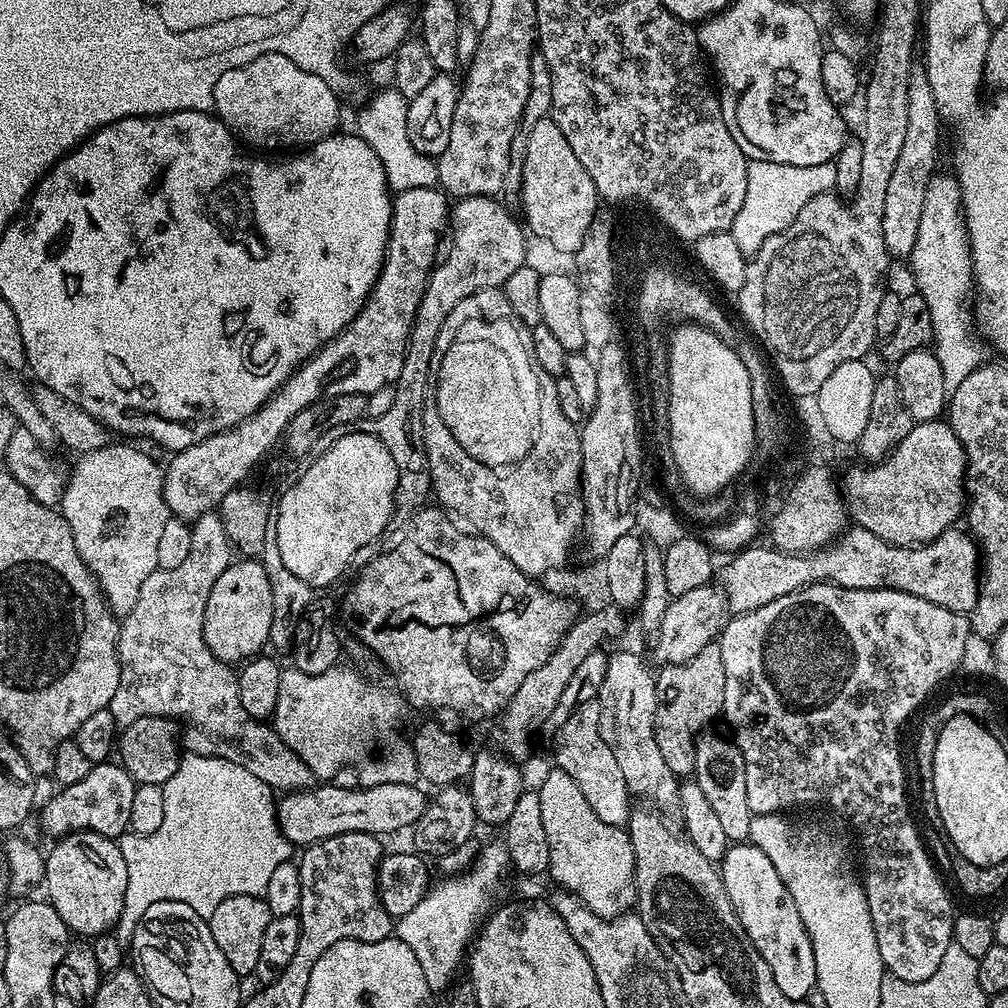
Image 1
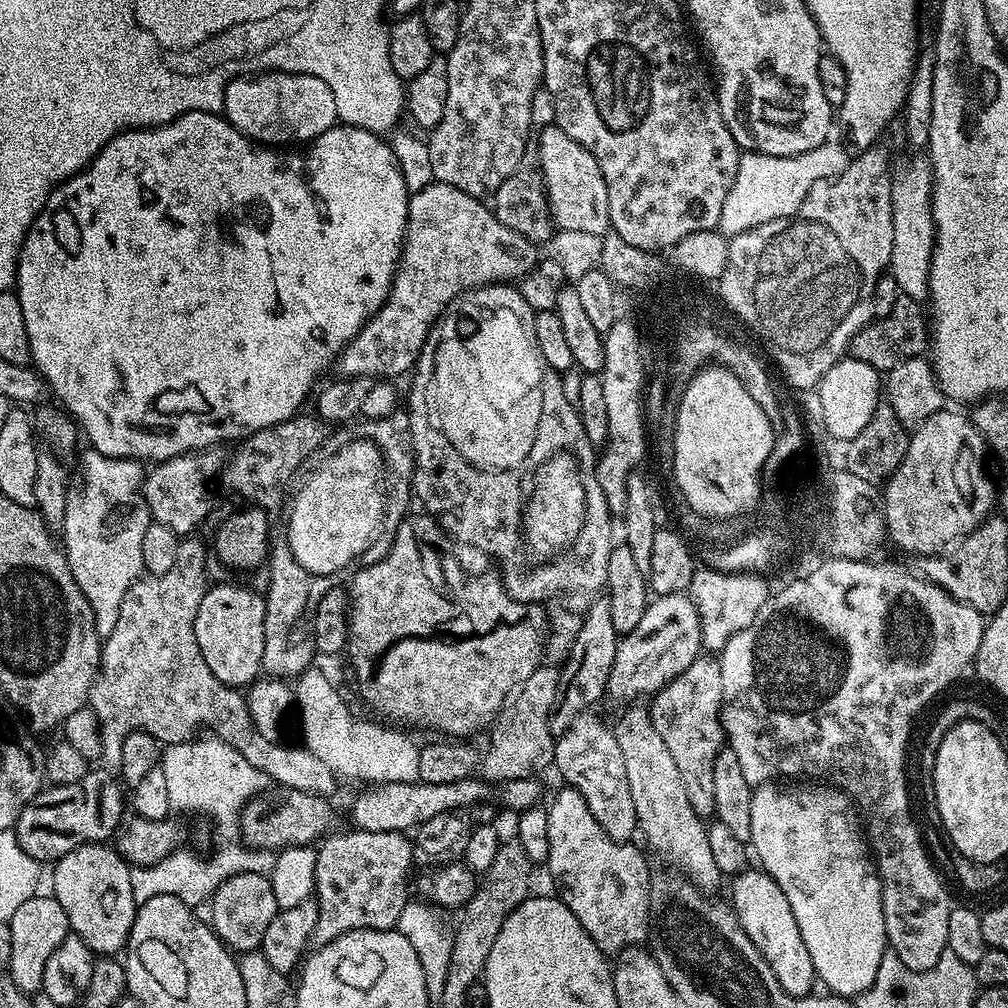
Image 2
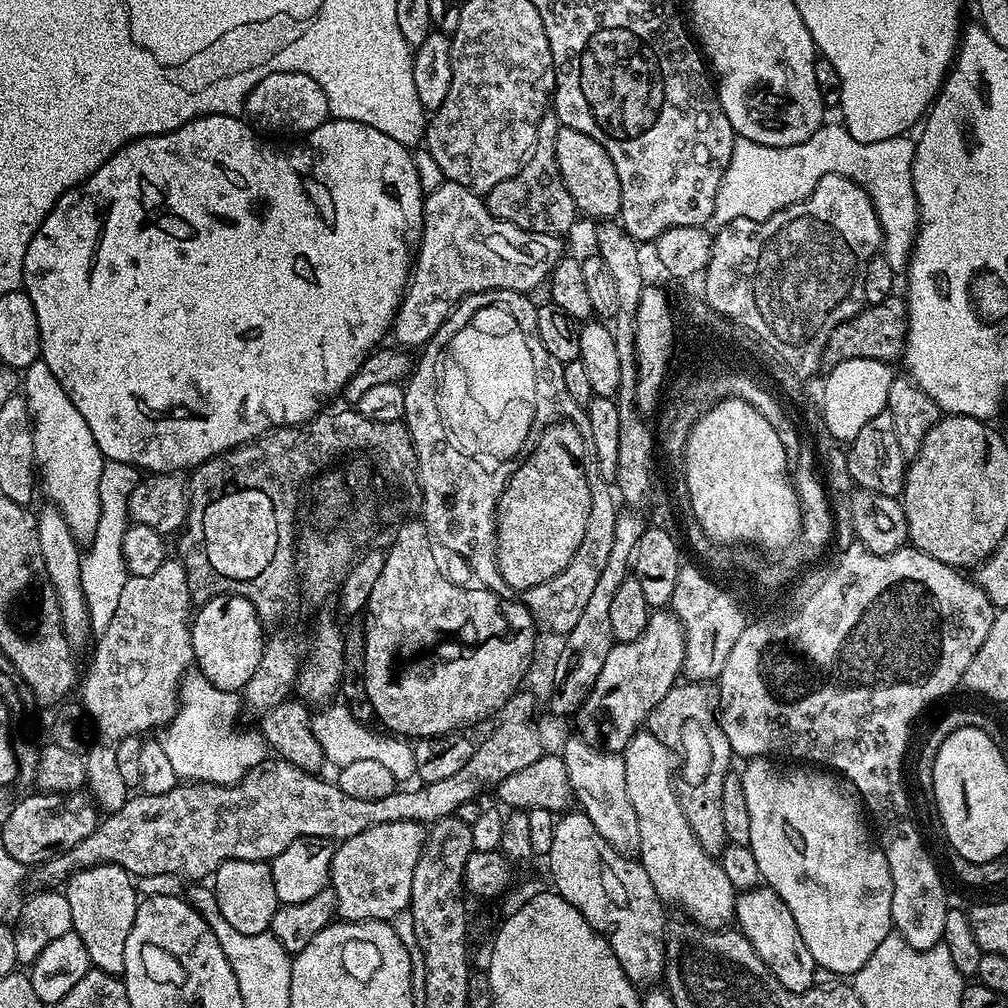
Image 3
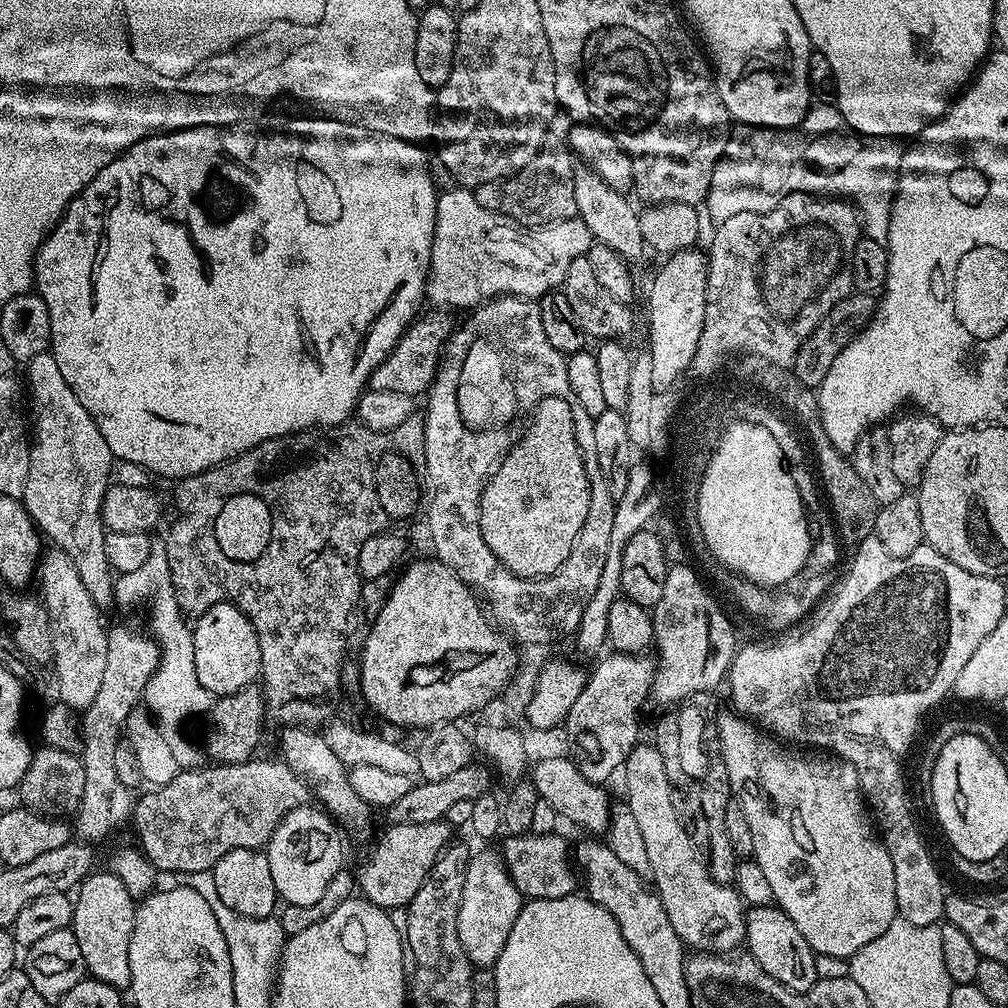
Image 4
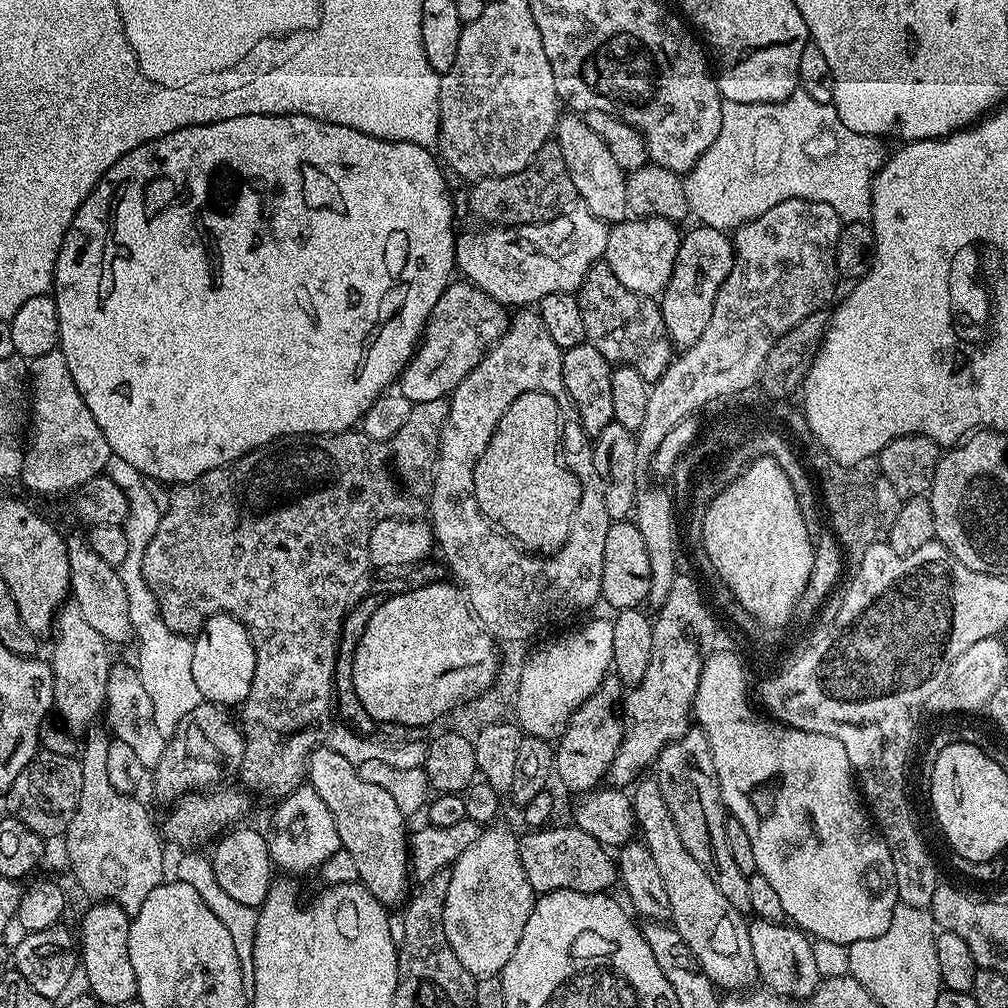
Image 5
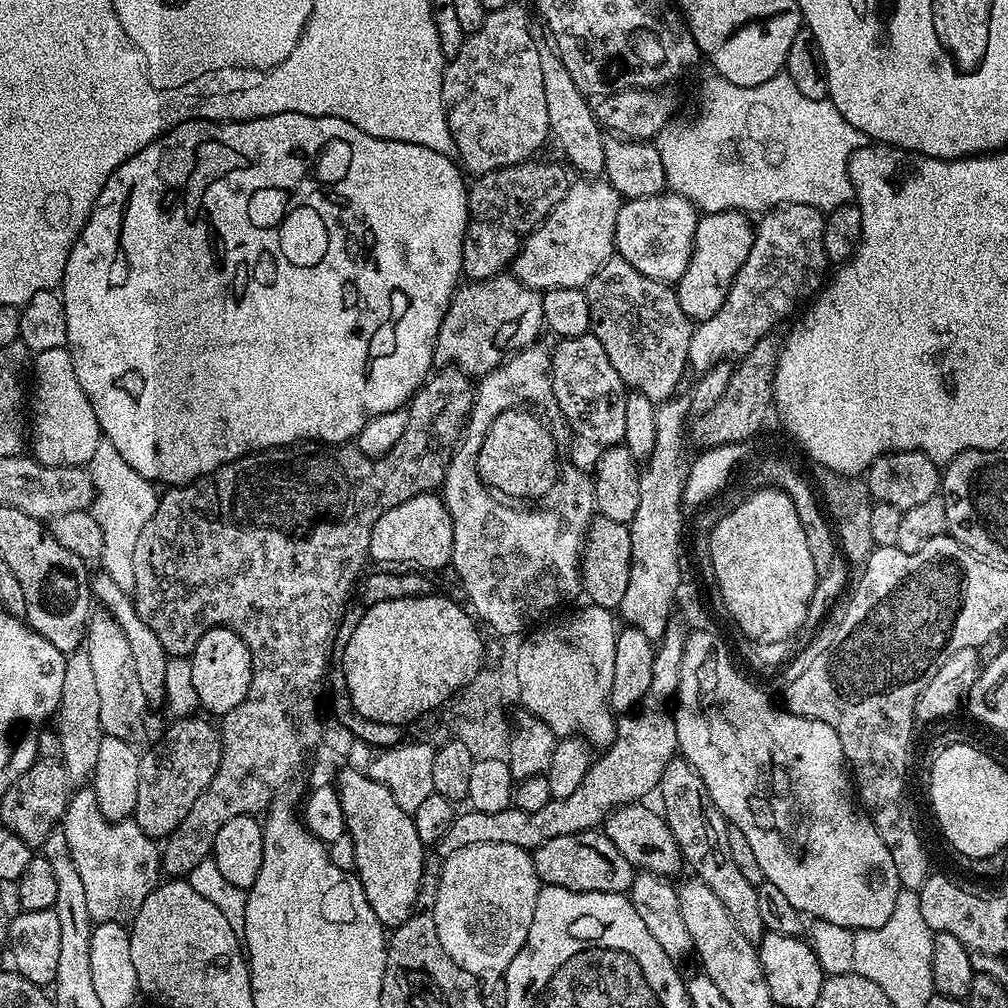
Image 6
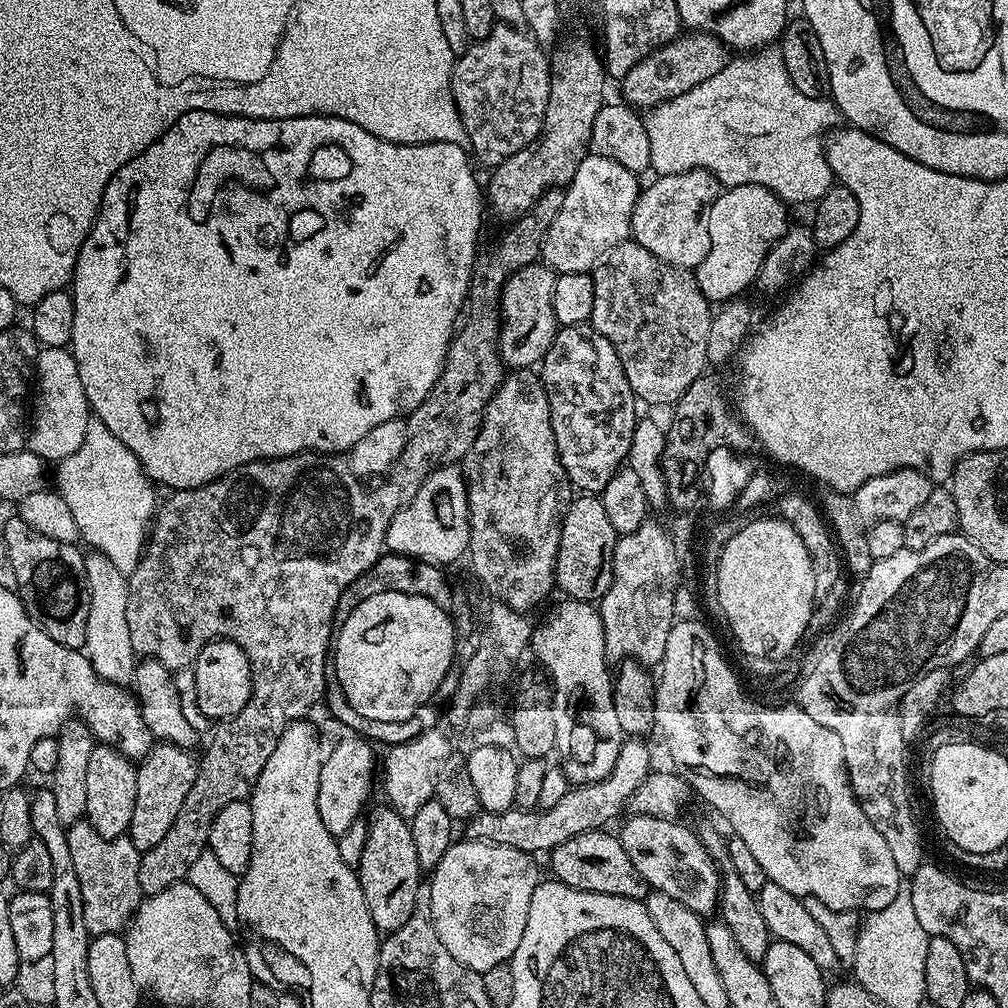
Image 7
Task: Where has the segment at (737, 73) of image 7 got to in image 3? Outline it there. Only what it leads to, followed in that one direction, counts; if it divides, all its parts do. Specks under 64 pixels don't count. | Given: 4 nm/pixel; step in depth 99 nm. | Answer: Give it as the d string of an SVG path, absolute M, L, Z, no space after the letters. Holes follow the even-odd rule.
M825 122L806 142L798 142L794 146L762 146L758 142L737 139L732 146L730 162L726 166L726 174L722 174L722 182L716 195L716 209L712 220L717 225L729 224L738 218L765 220L781 212L786 206L805 200L816 188L816 183L826 174L838 174L861 184L870 194L874 210L878 214L880 229L884 231L882 254L890 262L890 266L900 274L908 267L908 257L912 254L912 246L916 243L916 230L920 223L920 207L916 204L914 182L912 181L912 163L916 153L916 140L905 134L886 138L882 142L858 142L844 129L843 123Z

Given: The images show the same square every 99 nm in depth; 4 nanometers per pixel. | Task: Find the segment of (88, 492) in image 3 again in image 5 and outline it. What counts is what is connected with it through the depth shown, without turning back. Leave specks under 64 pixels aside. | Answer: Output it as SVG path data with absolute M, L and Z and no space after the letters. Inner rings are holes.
M57 350L34 358L30 362L30 439L19 479L32 492L72 494L90 478L101 475L112 455L106 434L94 422L90 406L82 402L82 394L70 378L70 366L66 366L63 354ZM69 535L67 541L72 583L70 596L78 610L82 610L82 618L86 618L87 624L94 626L94 630L98 630L98 634L102 634L106 641L131 641L134 633L130 622L130 606L126 606L126 586L122 586L119 571L112 568L110 562L102 562L83 535Z

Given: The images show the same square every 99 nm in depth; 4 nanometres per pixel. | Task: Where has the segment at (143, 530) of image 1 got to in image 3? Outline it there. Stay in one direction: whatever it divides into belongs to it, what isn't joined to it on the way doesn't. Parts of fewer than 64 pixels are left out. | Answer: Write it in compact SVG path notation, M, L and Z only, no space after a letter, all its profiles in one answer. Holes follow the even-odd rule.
M105 461L102 481L99 482L99 501L102 502L102 512L99 515L97 533L81 555L80 569L82 570L82 590L86 598L88 617L91 622L91 633L101 636L113 616L117 612L119 595L130 575L125 566L122 554L122 538L130 527L128 514L129 494L140 481L139 469L132 464Z

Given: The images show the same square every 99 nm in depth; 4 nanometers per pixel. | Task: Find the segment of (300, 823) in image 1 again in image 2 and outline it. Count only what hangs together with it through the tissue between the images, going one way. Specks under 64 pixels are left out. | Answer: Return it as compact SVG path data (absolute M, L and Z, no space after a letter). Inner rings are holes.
M469 778L458 782L438 782L425 784L399 780L393 784L387 782L368 786L352 800L353 829L361 832L402 832L407 833L430 818L438 818L443 812L471 809L473 804L493 799L493 785L483 778Z

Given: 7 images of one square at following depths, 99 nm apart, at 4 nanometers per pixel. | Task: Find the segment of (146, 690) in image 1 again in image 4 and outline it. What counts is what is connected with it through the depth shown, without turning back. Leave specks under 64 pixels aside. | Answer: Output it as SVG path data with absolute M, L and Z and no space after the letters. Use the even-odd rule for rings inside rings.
M120 624L117 628L109 627L108 649L106 650L106 671L102 677L102 686L98 694L94 694L94 702L90 702L88 708L82 712L82 727L80 733L84 739L84 749L80 752L80 760L86 770L86 787L82 789L82 802L79 810L74 813L74 828L79 839L84 842L92 840L104 840L111 832L119 830L123 824L127 825L132 818L134 807L133 789L122 786L114 767L114 746L121 743L122 729L128 723L128 715L137 711L138 705L144 699L144 691L154 674L156 667L160 665L160 648L156 645L151 635L139 632L136 628L127 628Z

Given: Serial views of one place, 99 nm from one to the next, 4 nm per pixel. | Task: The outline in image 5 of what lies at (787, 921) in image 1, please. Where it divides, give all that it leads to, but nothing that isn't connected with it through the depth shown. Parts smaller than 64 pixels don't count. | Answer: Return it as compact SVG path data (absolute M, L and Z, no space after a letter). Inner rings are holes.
M753 919L749 923L748 933L750 934L750 947L754 949L756 975L759 983L767 991L776 992L779 996L789 996L791 1000L805 1000L807 996L814 994L814 990L820 985L822 978L818 974L818 966L814 962L812 940L805 933L788 922L775 924L774 922L758 919Z

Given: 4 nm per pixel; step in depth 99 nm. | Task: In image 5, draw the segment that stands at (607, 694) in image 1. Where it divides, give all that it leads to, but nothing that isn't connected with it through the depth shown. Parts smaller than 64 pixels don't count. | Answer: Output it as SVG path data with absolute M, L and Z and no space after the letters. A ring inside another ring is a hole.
M654 778L641 779L635 785L631 797L635 827L639 831L640 828L644 831L642 843L650 850L650 854L654 854L654 863L657 864L658 871L662 873L662 883L666 886L666 894L670 894L672 927L678 930L678 934L682 934L684 944L692 953L700 971L712 979L713 985L717 989L751 989L757 983L758 977L754 962L754 949L750 947L749 921L746 919L745 913L730 906L730 902L726 902L726 897L718 891L718 886L714 886L714 882L710 882L710 874L706 874L706 870L702 870L702 865L695 860L694 854L690 854L690 850L686 850L686 845L682 843L682 838L678 835L678 826L674 826L674 818L662 798L662 790L658 781Z

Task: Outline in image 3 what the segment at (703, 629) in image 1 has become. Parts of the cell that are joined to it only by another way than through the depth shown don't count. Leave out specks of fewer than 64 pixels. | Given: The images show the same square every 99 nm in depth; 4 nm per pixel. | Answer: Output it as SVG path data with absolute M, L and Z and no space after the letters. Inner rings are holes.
M668 610L653 611L646 630L642 630L634 642L615 643L607 655L588 697L574 713L574 721L580 727L579 739L605 752L623 753L630 738L645 727L650 710L654 710L681 679L685 654L680 619Z

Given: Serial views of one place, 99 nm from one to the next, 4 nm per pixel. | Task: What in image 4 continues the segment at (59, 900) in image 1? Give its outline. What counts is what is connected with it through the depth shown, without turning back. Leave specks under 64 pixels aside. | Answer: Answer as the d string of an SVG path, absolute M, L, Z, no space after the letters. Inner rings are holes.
M111 870L93 871L92 875L87 876L74 896L72 906L71 929L74 938L78 938L78 946L82 950L82 958L87 975L93 980L101 980L110 986L121 990L131 989L130 982L130 938L134 930L134 918L136 917L137 901L122 886L122 878L115 876Z

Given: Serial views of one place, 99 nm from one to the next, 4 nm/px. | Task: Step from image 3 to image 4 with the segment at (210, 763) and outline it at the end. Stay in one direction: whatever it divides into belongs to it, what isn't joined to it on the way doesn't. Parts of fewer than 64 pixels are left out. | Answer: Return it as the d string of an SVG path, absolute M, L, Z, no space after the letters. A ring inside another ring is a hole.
M163 539L152 540L150 558L146 558L146 562L138 570L130 570L115 577L114 600L117 605L121 604L124 608L148 603L148 624L152 627L150 635L160 648L160 665L156 667L146 686L143 703L155 720L162 738L166 738L166 746L170 746L170 751L178 761L180 769L201 767L201 749L197 745L196 749L184 737L180 727L191 716L196 716L199 712L200 715L207 713L214 703L214 697L210 690L206 690L206 686L202 686L202 682L198 682L198 670L194 670L192 628L176 601L168 565L168 545Z

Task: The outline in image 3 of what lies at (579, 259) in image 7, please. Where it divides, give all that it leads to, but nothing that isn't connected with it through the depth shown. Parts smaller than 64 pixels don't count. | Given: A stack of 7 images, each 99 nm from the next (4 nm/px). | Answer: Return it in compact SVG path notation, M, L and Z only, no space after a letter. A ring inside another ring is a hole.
M451 182L440 184L438 190L427 193L424 198L424 225L420 247L416 250L412 275L408 277L408 287L404 289L396 319L392 321L391 339L396 339L395 343L401 349L419 349L432 339L432 335L444 325L444 319L449 312L466 296L490 290L531 293L531 288L536 288L539 284L541 287L547 281L554 266L560 261L560 242L560 236L527 232L510 222L497 220L490 214L487 203L466 186Z

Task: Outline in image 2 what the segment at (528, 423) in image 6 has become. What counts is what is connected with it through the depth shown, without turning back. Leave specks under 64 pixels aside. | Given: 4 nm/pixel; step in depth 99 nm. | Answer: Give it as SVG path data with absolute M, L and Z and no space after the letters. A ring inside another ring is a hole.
M560 453L544 461L536 470L536 484L534 490L525 503L524 519L522 521L522 535L527 551L536 556L539 561L555 559L572 544L578 536L578 531L585 521L585 502L587 500L587 487L581 482L580 468L571 453Z

